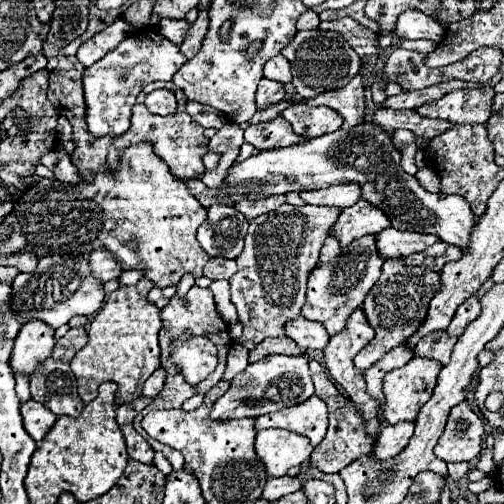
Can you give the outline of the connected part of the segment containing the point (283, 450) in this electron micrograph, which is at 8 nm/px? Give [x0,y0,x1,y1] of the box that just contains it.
[256,430,310,478]

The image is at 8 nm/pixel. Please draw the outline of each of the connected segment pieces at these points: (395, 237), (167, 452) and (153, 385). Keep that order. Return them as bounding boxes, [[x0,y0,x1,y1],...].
[[376,228,440,258],[150,440,184,470],[142,368,166,398]]

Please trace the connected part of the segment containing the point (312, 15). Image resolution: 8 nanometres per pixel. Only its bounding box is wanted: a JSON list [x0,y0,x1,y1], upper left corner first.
[296,10,320,30]

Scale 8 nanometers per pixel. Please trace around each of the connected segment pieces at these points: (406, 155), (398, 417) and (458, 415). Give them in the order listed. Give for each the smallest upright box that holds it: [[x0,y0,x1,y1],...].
[[392,130,418,174],[384,356,442,424],[434,400,484,462]]

